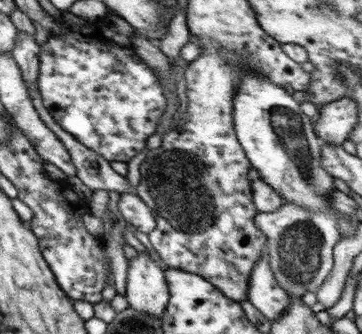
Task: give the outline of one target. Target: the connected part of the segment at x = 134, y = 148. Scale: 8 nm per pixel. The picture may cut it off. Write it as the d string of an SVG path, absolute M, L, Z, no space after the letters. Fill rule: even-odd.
M106 16L78 27L58 20L62 34L51 35L39 51L38 91L44 107L65 132L81 144L94 150L109 162L128 163L133 156L143 153L146 140L156 132L167 100L153 69L135 53L131 37L115 31Z

